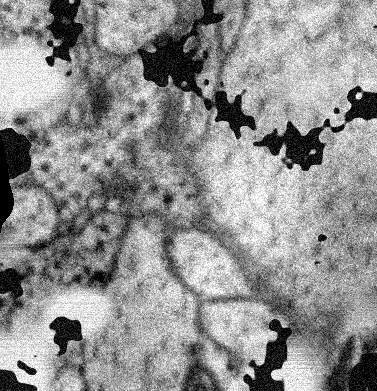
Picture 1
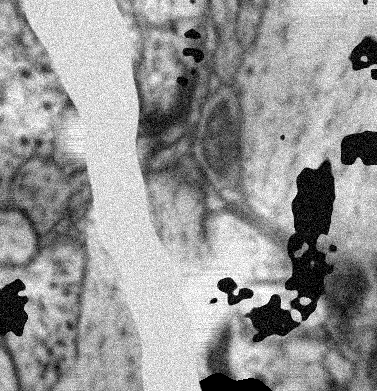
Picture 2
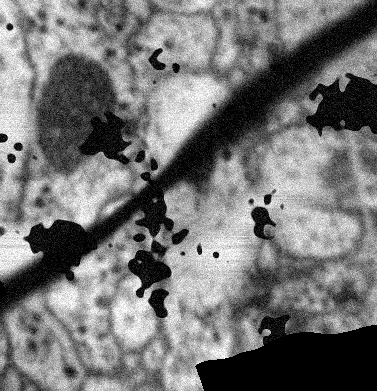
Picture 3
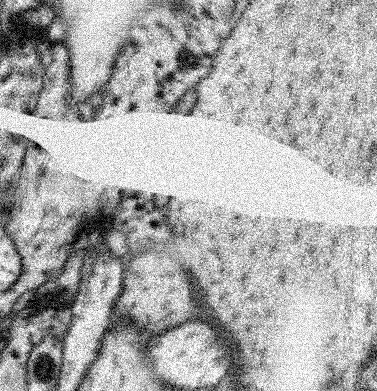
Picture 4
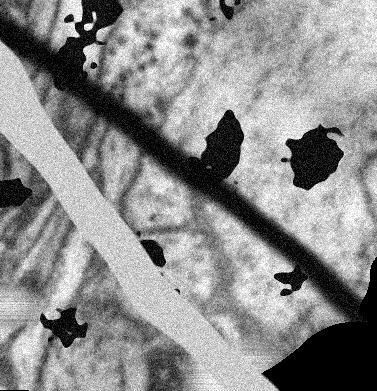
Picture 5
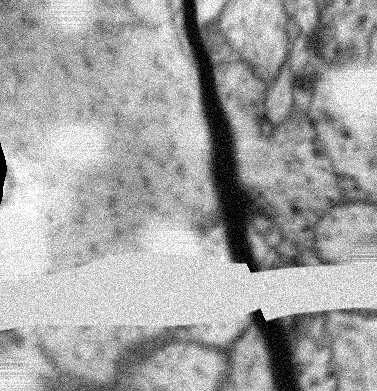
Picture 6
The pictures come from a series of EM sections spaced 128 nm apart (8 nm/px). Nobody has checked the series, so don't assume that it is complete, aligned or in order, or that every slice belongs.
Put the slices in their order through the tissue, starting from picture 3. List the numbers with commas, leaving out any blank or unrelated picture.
3, 2, 1, 6, 4, 5

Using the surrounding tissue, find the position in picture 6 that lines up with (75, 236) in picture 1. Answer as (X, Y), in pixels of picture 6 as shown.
(279, 253)

